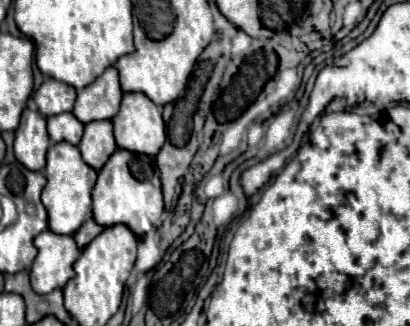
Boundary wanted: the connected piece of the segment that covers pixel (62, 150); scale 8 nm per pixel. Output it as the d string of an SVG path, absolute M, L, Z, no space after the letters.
M60 141L48 147L48 163L44 175L48 183L42 193L42 203L48 211L48 229L62 235L74 235L80 225L92 215L90 193L96 183L96 171L82 159L80 149L76 145Z

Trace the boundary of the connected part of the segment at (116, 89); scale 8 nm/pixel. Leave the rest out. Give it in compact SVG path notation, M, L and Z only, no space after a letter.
M108 67L92 85L78 91L74 115L82 123L96 119L112 119L118 113L122 89L118 83L118 71Z

